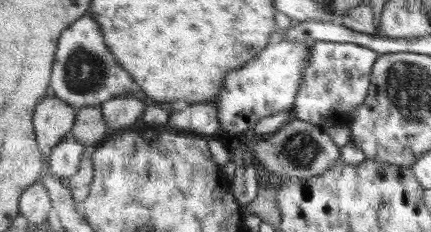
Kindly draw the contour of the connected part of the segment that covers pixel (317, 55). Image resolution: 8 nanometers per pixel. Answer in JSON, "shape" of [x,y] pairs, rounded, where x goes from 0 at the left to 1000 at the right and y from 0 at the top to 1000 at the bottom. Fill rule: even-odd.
{"shape":[[[733,177],[719,194],[717,284],[677,457],[677,504],[749,552],[796,539],[819,474],[845,444],[858,379],[863,289],[879,233],[819,181]]]}

